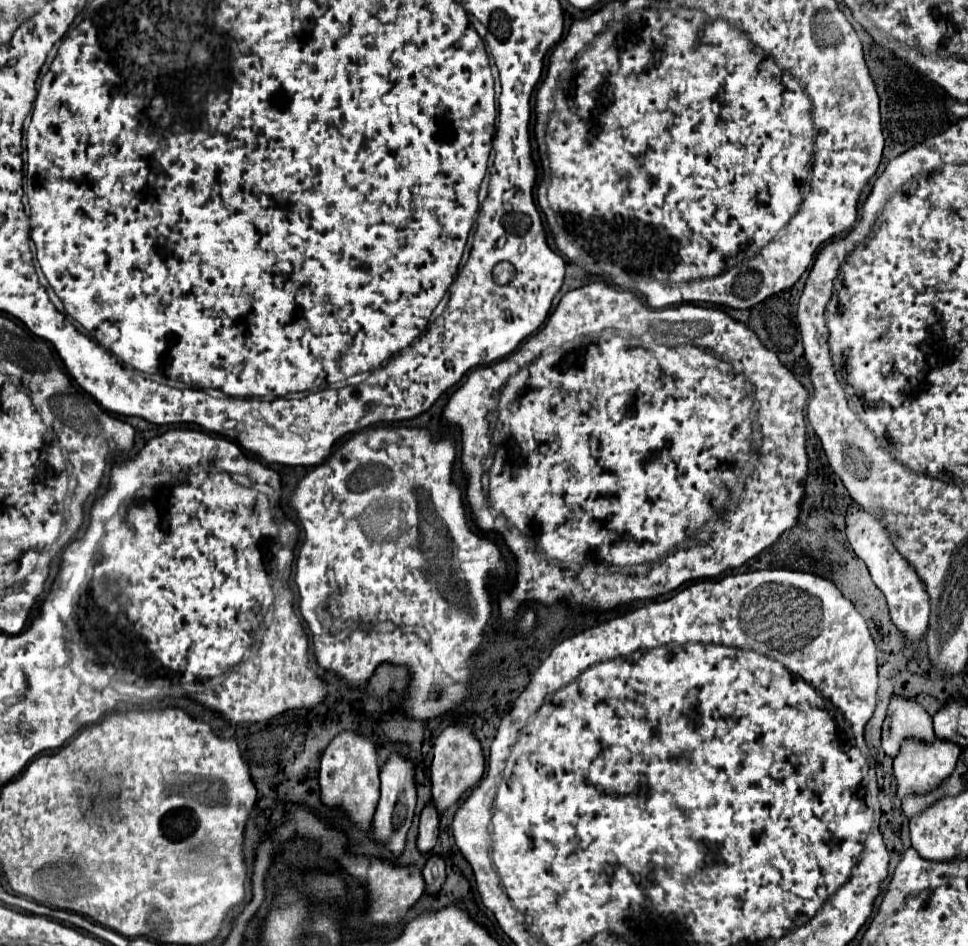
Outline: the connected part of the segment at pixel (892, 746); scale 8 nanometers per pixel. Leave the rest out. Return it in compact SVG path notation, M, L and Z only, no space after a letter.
M892 698L882 728L882 750L894 758L904 740L918 740L926 744L934 742L932 718L914 700Z

